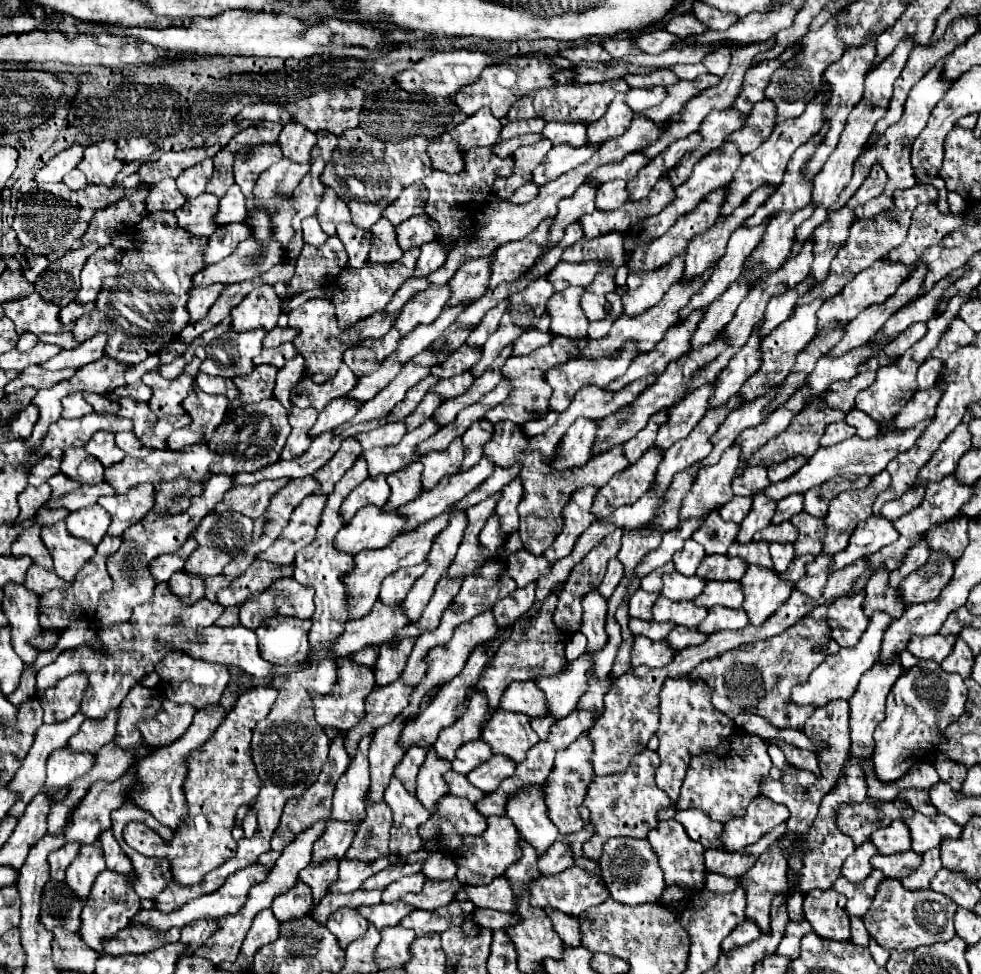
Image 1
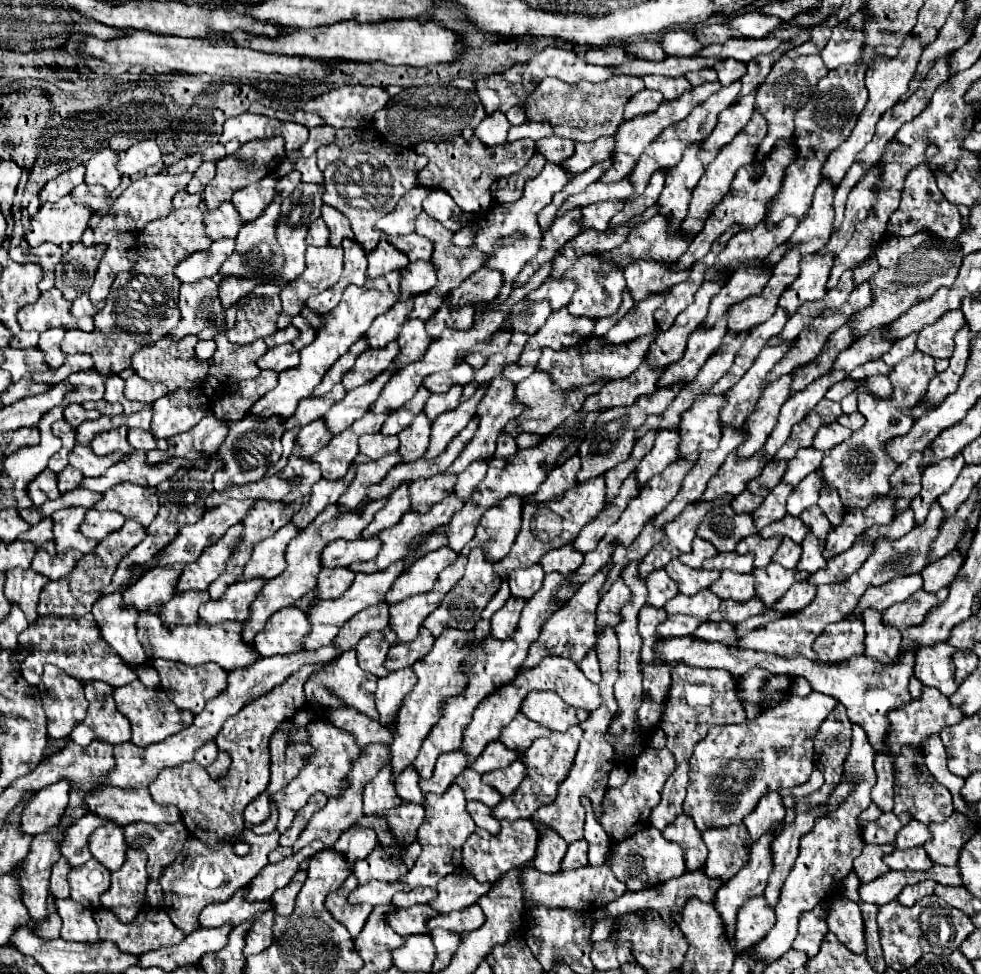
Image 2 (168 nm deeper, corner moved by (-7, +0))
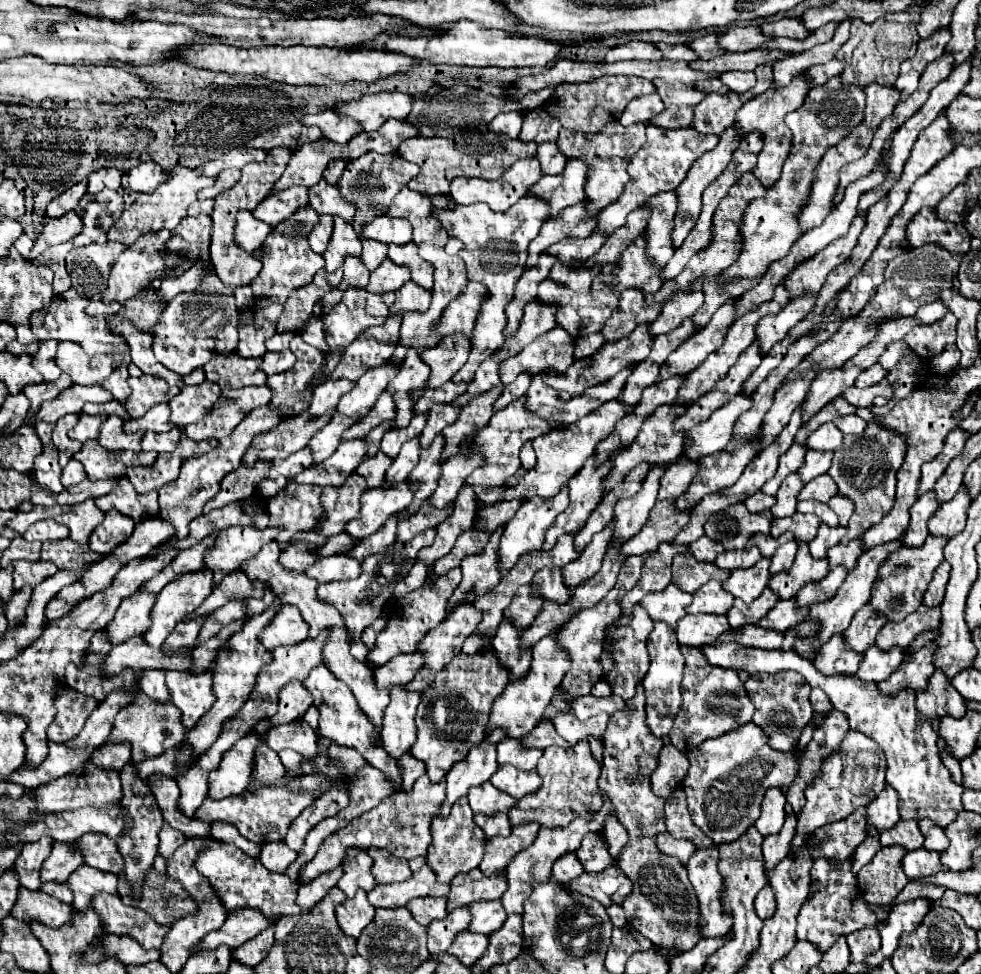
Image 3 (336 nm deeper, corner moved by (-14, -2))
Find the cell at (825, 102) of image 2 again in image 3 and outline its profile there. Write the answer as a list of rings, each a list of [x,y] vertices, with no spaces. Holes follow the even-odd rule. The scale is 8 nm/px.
[[[832,77],[824,85],[808,91],[802,107],[786,115],[786,125],[792,131],[790,155],[784,163],[778,183],[774,183],[764,197],[750,201],[750,207],[746,207],[742,215],[742,227],[738,229],[742,231],[742,251],[734,265],[730,265],[722,273],[722,283],[730,283],[734,279],[762,277],[768,271],[770,263],[782,259],[790,251],[794,241],[802,235],[798,225],[798,211],[810,195],[816,165],[820,163],[826,147],[832,147],[862,123],[864,105],[866,95],[860,87],[844,85],[840,77]]]

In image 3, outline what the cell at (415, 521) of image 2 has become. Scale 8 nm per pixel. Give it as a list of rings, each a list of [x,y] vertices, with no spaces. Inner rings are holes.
[[[426,529],[420,535],[416,535],[414,539],[410,539],[408,543],[394,543],[390,547],[386,547],[388,553],[378,553],[378,555],[370,555],[364,559],[362,563],[362,575],[358,579],[352,581],[332,581],[332,583],[322,583],[318,587],[318,599],[326,599],[326,603],[334,605],[340,615],[344,617],[344,625],[348,629],[350,635],[350,653],[354,659],[364,661],[366,659],[366,645],[362,643],[360,635],[362,631],[380,617],[384,603],[392,597],[392,585],[398,583],[398,579],[402,579],[410,567],[414,565],[414,559],[418,557],[418,551],[422,547],[428,547],[436,537],[436,529]]]

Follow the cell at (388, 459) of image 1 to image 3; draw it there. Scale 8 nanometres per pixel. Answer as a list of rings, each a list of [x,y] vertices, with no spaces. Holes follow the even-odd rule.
[[[352,473],[340,489],[326,487],[322,489],[322,509],[324,523],[316,529],[324,537],[332,537],[344,531],[344,525],[358,515],[360,497],[366,491],[366,479],[358,473]]]

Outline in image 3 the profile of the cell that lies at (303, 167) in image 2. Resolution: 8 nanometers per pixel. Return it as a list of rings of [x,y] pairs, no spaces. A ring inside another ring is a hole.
[[[324,179],[318,181],[314,187],[310,187],[310,205],[318,215],[324,215],[324,213],[338,215],[346,223],[352,223],[354,215],[356,215],[356,205],[346,201],[340,195],[338,187],[326,183]]]

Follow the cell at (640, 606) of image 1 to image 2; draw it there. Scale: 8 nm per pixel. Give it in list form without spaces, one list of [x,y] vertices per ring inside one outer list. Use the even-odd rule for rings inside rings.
[[[643,605],[643,609],[639,611],[639,635],[643,637],[643,649],[641,649],[643,661],[641,661],[641,665],[661,663],[661,661],[657,661],[657,657],[653,653],[653,643],[659,639],[657,625],[665,619],[667,619],[665,609],[651,609],[651,605]]]

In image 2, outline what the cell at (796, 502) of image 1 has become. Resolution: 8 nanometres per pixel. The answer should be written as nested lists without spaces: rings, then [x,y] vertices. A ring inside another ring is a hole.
[[[811,473],[807,479],[803,479],[787,499],[787,513],[797,517],[803,509],[813,507],[817,503],[821,487],[823,487],[823,479],[819,477],[819,473]]]

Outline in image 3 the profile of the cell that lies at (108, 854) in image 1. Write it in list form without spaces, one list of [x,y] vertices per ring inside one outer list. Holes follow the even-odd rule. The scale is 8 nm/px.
[[[90,833],[82,835],[82,839],[74,841],[76,851],[82,853],[84,865],[108,871],[108,873],[120,873],[124,867],[124,857],[118,851],[116,841],[112,841],[106,835],[100,833]]]

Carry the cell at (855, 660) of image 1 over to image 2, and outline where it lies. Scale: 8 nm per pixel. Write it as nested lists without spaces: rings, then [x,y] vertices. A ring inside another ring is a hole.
[[[811,691],[807,697],[789,695],[775,707],[767,707],[761,715],[753,721],[745,721],[743,725],[723,725],[711,729],[699,745],[695,745],[695,753],[689,761],[689,785],[687,785],[687,799],[683,803],[683,813],[687,813],[699,831],[709,827],[727,827],[737,825],[749,815],[759,799],[771,791],[797,787],[805,783],[813,771],[813,737],[819,725],[827,719],[827,715],[835,709],[837,701],[827,697],[825,693]],[[723,793],[735,793],[735,801],[725,801]]]

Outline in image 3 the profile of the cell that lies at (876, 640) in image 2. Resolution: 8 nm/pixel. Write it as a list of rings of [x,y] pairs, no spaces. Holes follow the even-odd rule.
[[[870,645],[864,651],[864,659],[856,675],[866,683],[880,683],[886,677],[890,677],[890,673],[896,671],[900,663],[902,663],[902,649],[894,647],[890,651],[880,651],[876,645]]]

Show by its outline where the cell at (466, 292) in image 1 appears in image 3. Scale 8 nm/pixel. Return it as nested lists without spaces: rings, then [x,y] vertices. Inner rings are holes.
[[[464,335],[444,337],[434,349],[426,349],[422,353],[422,361],[430,367],[430,379],[426,387],[438,389],[446,381],[454,377],[454,373],[466,363],[470,353],[470,341]]]

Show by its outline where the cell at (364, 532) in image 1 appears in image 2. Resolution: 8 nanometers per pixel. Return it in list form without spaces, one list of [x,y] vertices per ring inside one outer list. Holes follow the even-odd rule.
[[[369,537],[369,539],[355,539],[355,541],[345,541],[337,539],[323,549],[321,555],[321,565],[325,567],[337,567],[337,565],[351,565],[357,561],[371,561],[379,553],[379,537]]]

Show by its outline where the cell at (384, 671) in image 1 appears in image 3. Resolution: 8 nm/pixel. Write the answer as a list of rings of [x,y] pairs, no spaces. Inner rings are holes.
[[[394,687],[390,691],[390,705],[384,713],[384,727],[382,727],[382,747],[386,747],[388,755],[400,759],[412,743],[416,741],[416,725],[414,715],[418,703],[422,701],[420,693],[408,693],[404,687]]]

